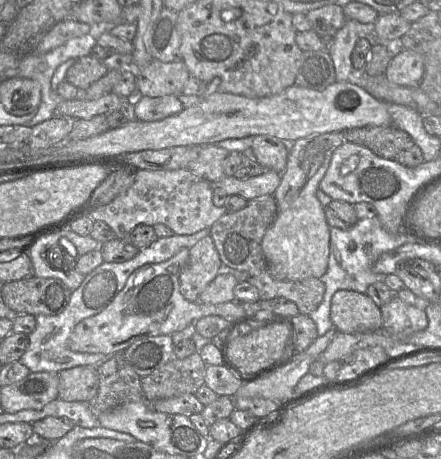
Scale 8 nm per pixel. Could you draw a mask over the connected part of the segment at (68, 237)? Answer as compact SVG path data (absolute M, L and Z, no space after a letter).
M69 228L39 239L28 256L36 277L58 279L74 291L85 277L76 271L75 262L88 252L100 250L102 244Z

